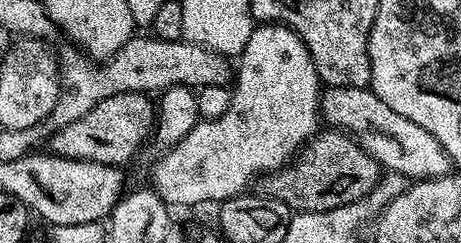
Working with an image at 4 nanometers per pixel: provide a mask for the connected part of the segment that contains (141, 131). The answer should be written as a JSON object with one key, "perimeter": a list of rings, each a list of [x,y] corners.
{"perimeter":[[[119,93],[102,99],[82,119],[66,123],[66,127],[56,130],[47,138],[46,145],[51,152],[66,159],[93,161],[103,165],[127,166],[127,161],[140,149],[144,140],[154,133],[154,101],[151,96],[142,93]]]}

